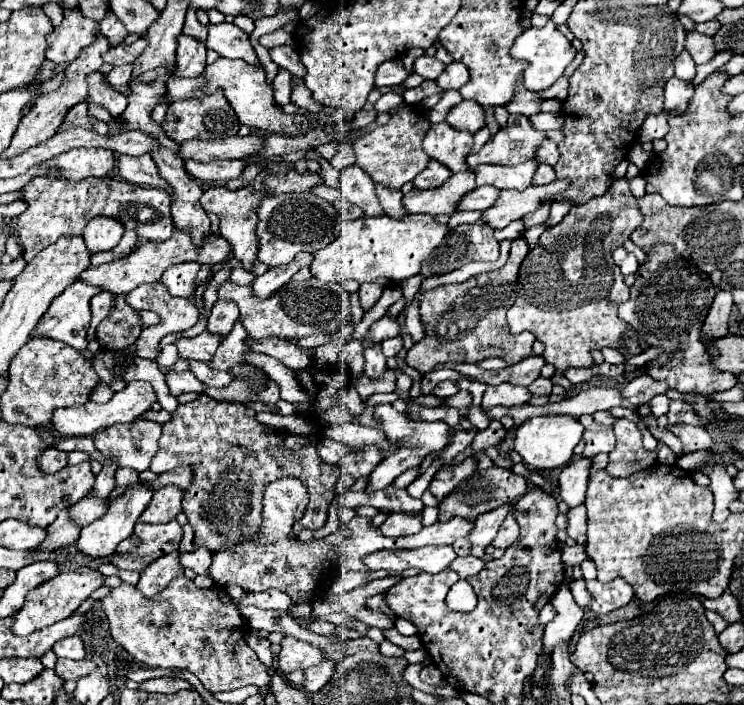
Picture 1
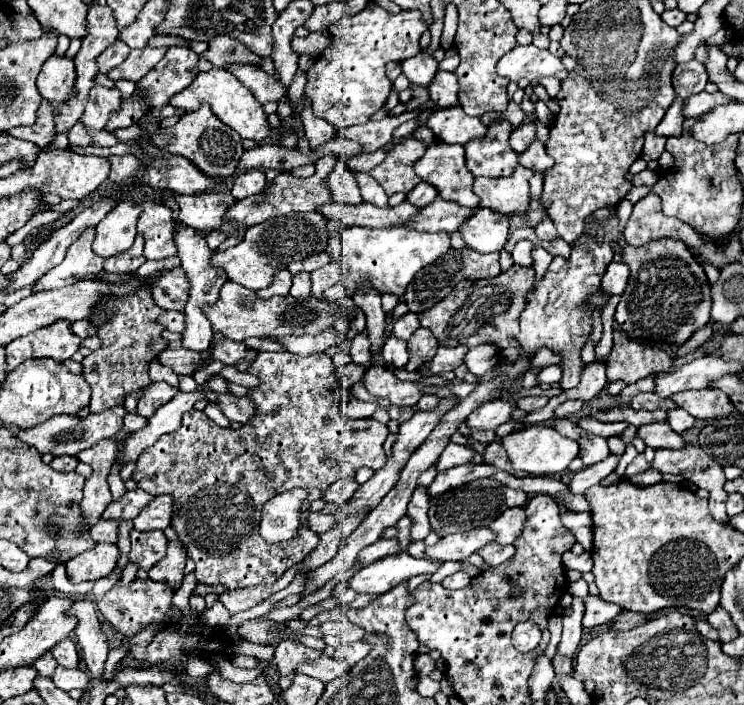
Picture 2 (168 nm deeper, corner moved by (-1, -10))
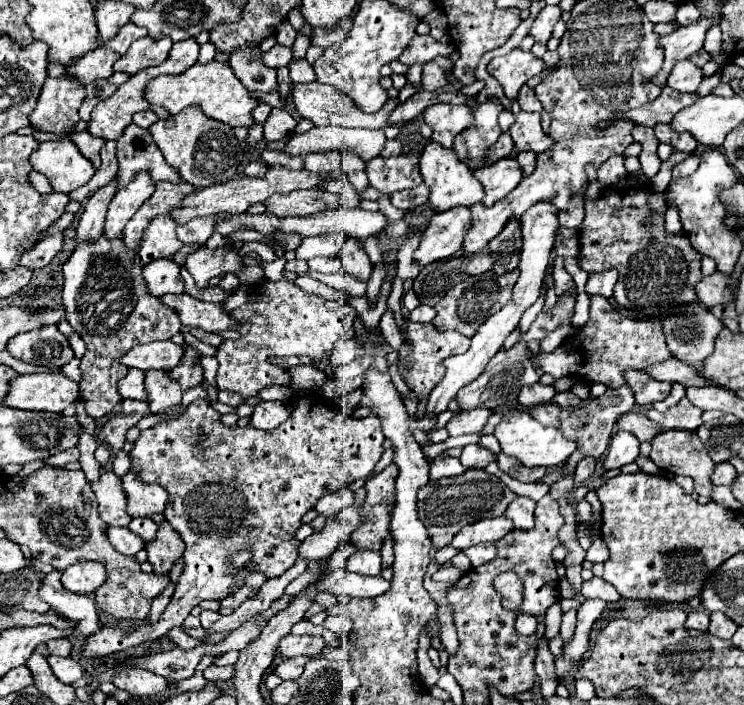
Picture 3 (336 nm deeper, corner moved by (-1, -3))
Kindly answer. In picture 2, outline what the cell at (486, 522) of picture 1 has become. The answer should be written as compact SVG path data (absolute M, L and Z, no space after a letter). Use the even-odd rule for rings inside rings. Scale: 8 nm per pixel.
M517 506L517 508L509 508L505 510L491 526L491 530L497 530L497 542L499 544L513 544L515 538L521 536L523 526L525 526L525 508Z

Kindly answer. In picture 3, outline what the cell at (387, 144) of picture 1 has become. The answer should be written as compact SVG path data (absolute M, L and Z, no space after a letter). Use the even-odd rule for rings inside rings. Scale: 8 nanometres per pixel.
M415 143L405 155L393 157L375 157L367 161L367 177L369 185L387 195L403 189L411 189L423 183L419 173L419 153L423 151L423 143Z

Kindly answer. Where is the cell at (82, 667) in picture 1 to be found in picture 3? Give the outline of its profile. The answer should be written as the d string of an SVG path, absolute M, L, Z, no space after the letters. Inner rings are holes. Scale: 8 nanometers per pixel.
M51 655L47 661L49 661L55 677L61 683L69 683L71 685L71 683L75 683L83 675L79 663L75 659L71 659L71 657L55 657L55 655Z

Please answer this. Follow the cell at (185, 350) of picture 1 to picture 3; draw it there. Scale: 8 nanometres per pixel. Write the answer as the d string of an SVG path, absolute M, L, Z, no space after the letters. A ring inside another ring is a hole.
M153 341L149 345L139 345L129 351L121 363L127 367L137 367L141 371L147 369L173 369L179 363L181 347L173 341Z

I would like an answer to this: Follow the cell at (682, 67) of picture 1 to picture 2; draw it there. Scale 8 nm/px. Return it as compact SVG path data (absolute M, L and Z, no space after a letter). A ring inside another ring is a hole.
M697 60L677 64L673 70L673 88L675 88L675 94L679 98L689 98L693 94L703 92L707 80L709 80L707 70Z

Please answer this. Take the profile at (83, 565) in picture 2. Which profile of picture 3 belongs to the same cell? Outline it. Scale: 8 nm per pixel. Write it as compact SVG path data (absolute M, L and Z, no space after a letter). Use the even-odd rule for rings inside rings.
M83 559L83 563L75 563L63 571L61 583L65 589L75 593L93 593L105 583L105 563Z

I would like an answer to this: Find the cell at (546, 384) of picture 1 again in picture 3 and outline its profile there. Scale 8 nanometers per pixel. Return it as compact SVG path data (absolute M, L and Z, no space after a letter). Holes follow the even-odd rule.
M535 383L535 385L529 385L529 387L523 387L521 393L519 393L519 403L523 407L537 407L537 405L543 405L543 403L549 403L553 397L555 397L555 389L553 387L545 387L541 383Z

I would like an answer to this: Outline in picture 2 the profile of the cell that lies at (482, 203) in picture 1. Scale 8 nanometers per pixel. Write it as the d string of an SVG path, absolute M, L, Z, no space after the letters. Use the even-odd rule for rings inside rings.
M435 198L435 202L425 206L419 214L415 214L407 222L407 226L411 230L451 234L457 230L457 226L461 226L461 222L465 222L465 218L469 218L471 212L473 208L463 208L457 206L455 202L445 202L441 198Z

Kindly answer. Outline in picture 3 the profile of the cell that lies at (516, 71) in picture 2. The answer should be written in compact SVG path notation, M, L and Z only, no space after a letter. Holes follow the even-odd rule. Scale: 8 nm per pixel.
M519 47L503 57L495 57L487 65L487 71L503 85L507 99L517 99L521 85L529 77L539 75L545 69L547 69L547 65L543 59L535 57L531 51L523 51Z

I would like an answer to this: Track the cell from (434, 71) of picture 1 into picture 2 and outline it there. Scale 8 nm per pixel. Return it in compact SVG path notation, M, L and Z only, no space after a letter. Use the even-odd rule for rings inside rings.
M421 50L417 56L409 58L409 60L403 60L401 62L403 66L403 74L417 86L423 86L427 88L429 82L433 80L439 64L437 60L433 58L433 54L427 54L425 50Z

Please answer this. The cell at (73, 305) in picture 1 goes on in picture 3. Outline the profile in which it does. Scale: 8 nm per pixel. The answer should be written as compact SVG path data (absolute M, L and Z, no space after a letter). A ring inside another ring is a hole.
M27 331L15 335L7 343L7 351L17 359L41 363L51 369L63 367L75 357L67 341L43 341L39 331Z

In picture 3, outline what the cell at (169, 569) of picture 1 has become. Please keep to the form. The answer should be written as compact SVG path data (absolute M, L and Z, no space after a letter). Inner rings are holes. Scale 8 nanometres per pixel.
M163 521L159 525L157 537L153 543L149 543L145 547L147 555L149 555L149 563L153 565L153 573L169 573L171 567L175 565L175 561L179 557L183 557L185 553L185 543L179 537L179 533L167 523Z

